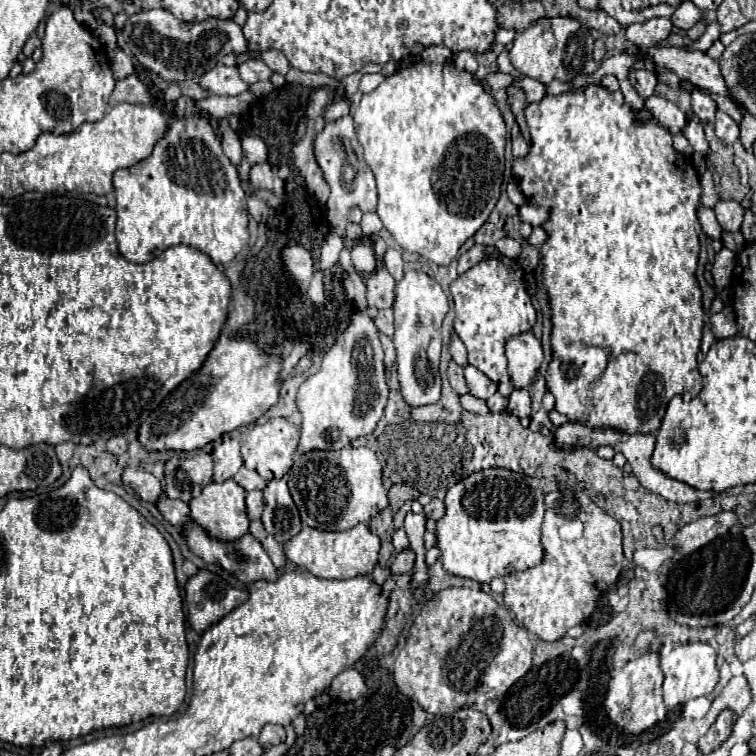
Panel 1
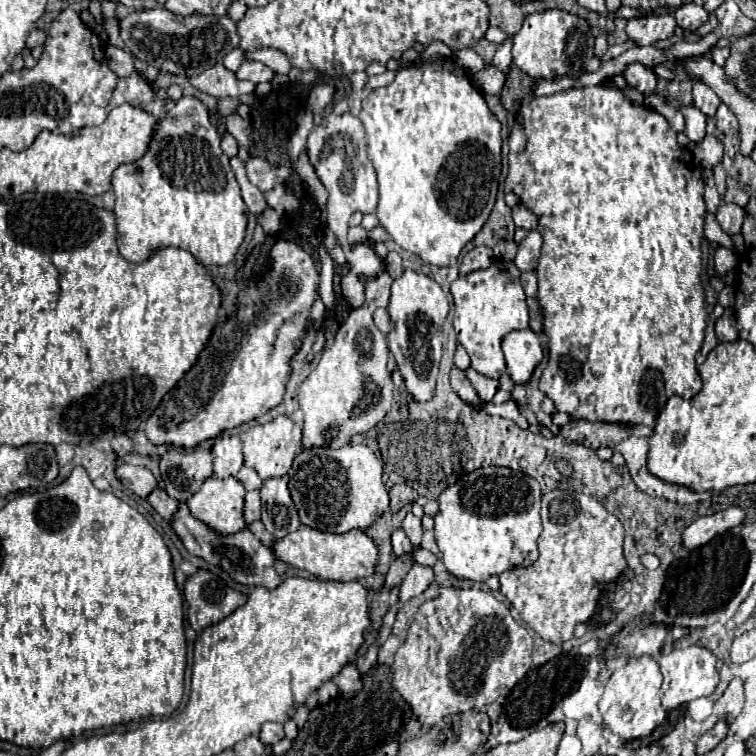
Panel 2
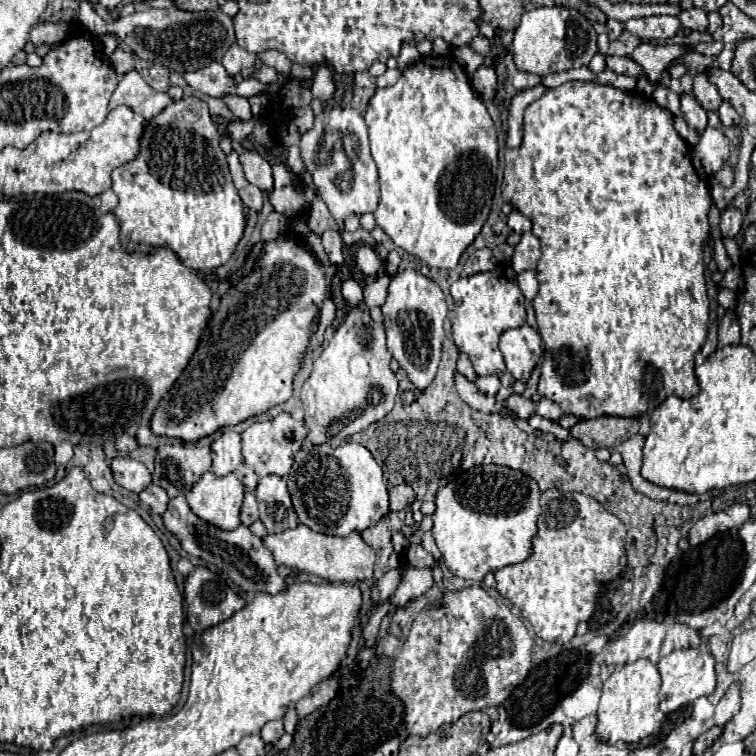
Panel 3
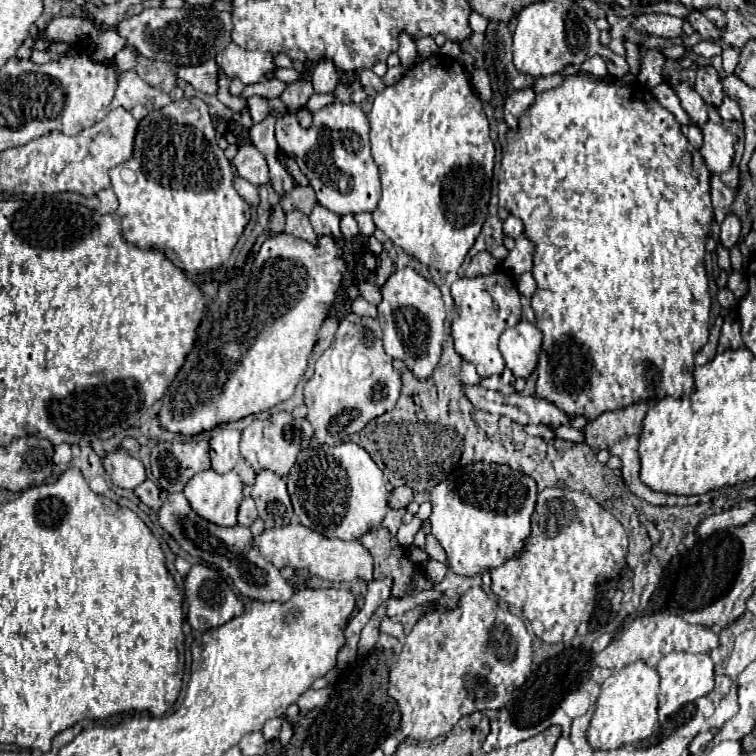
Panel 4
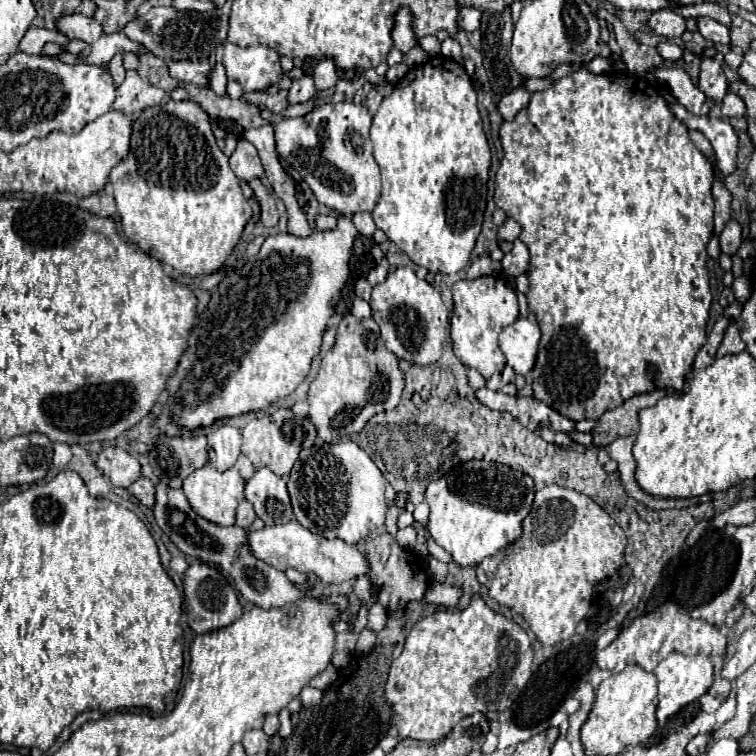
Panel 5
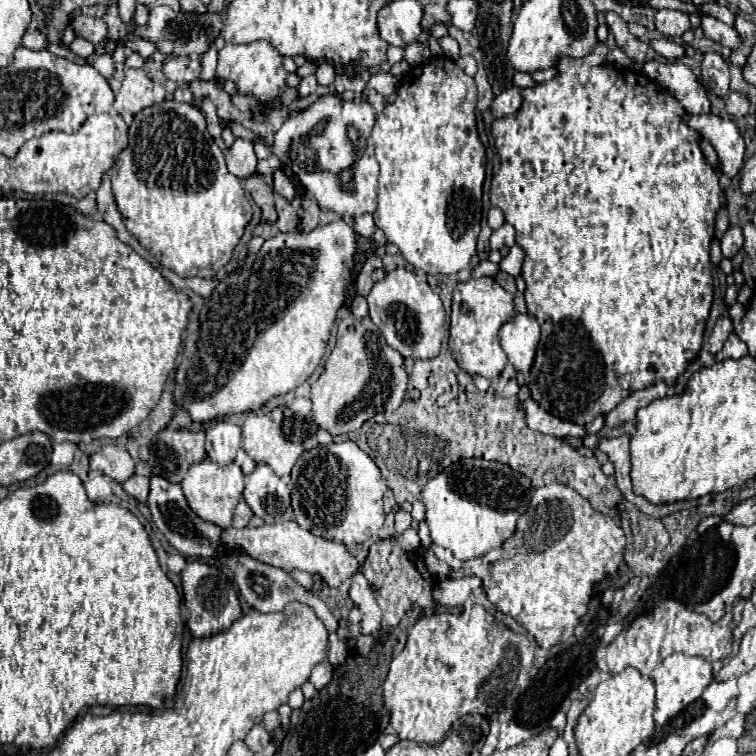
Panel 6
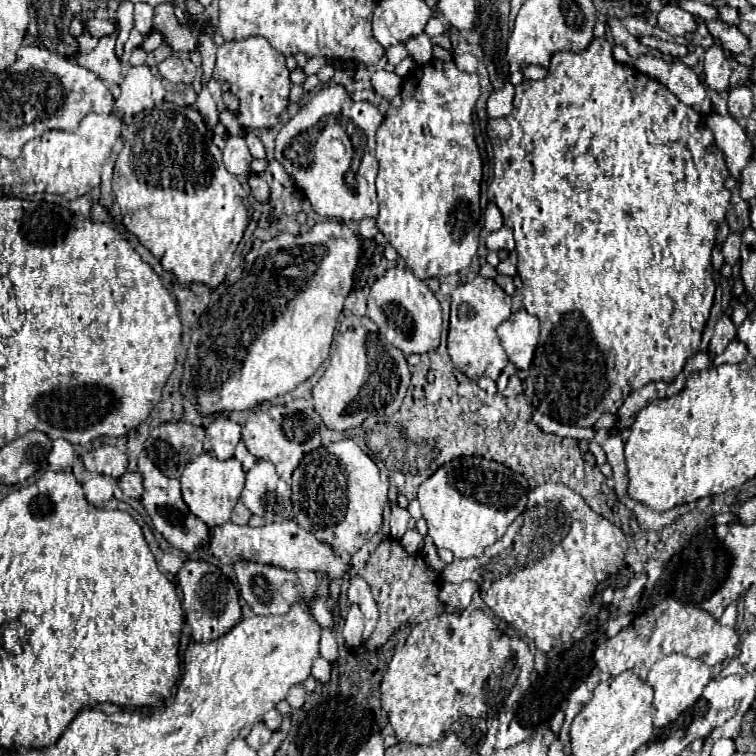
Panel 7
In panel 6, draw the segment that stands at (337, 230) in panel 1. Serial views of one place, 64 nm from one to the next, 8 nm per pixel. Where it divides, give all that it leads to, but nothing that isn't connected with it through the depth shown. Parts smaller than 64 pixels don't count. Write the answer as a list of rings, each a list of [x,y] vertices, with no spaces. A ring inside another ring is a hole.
[[[326,94],[282,124],[274,136],[272,154],[294,172],[322,210],[352,218],[374,214],[378,190],[378,162],[370,142],[374,124],[376,110],[372,104],[344,102],[338,94]],[[312,150],[316,154],[316,166],[312,166]]]

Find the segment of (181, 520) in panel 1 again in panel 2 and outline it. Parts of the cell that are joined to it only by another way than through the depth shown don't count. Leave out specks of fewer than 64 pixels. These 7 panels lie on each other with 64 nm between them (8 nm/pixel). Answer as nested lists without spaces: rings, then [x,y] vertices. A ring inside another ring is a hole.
[[[154,488],[146,498],[144,498],[164,520],[170,520],[172,514],[176,512],[178,508],[178,500],[172,500],[164,490],[160,488]]]

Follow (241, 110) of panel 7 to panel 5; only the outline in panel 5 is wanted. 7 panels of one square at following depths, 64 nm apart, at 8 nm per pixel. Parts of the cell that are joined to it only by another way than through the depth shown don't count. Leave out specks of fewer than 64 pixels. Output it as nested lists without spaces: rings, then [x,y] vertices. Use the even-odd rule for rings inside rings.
[[[226,42],[222,64],[228,80],[240,82],[242,90],[266,92],[270,86],[278,84],[284,78],[278,52],[266,44],[240,48]]]

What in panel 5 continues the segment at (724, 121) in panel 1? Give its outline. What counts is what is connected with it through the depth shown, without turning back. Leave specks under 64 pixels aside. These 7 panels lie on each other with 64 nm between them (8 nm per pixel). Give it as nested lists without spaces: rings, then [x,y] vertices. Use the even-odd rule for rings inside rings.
[[[728,92],[722,102],[724,102],[724,104],[722,104],[722,114],[724,114],[724,116],[736,118],[736,116],[744,116],[744,114],[746,114],[746,104],[744,104],[744,100],[742,100],[738,94]]]

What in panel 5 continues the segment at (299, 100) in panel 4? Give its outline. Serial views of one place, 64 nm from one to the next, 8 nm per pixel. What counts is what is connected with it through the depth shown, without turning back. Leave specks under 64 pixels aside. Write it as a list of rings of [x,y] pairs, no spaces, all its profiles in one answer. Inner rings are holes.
[[[304,76],[300,80],[294,80],[290,94],[288,94],[288,102],[290,104],[298,104],[298,102],[308,102],[312,96],[316,94],[316,86],[314,80],[310,76]]]

